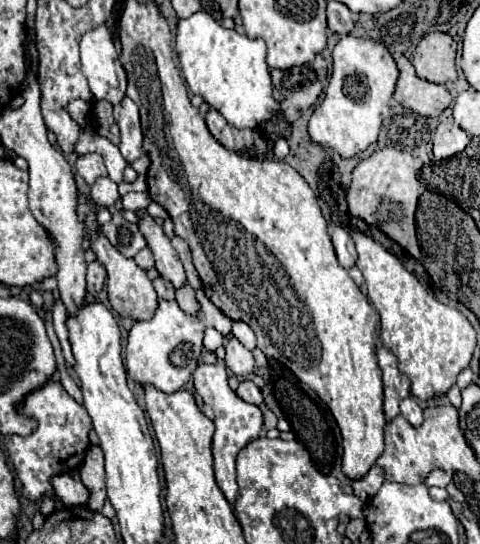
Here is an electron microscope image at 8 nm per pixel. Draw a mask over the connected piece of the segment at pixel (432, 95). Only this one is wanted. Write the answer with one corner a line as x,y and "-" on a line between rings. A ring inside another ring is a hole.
399,57
399,81
395,99
405,107
423,117
439,117
451,103
451,95
445,85
435,85
415,75
415,69
407,57

